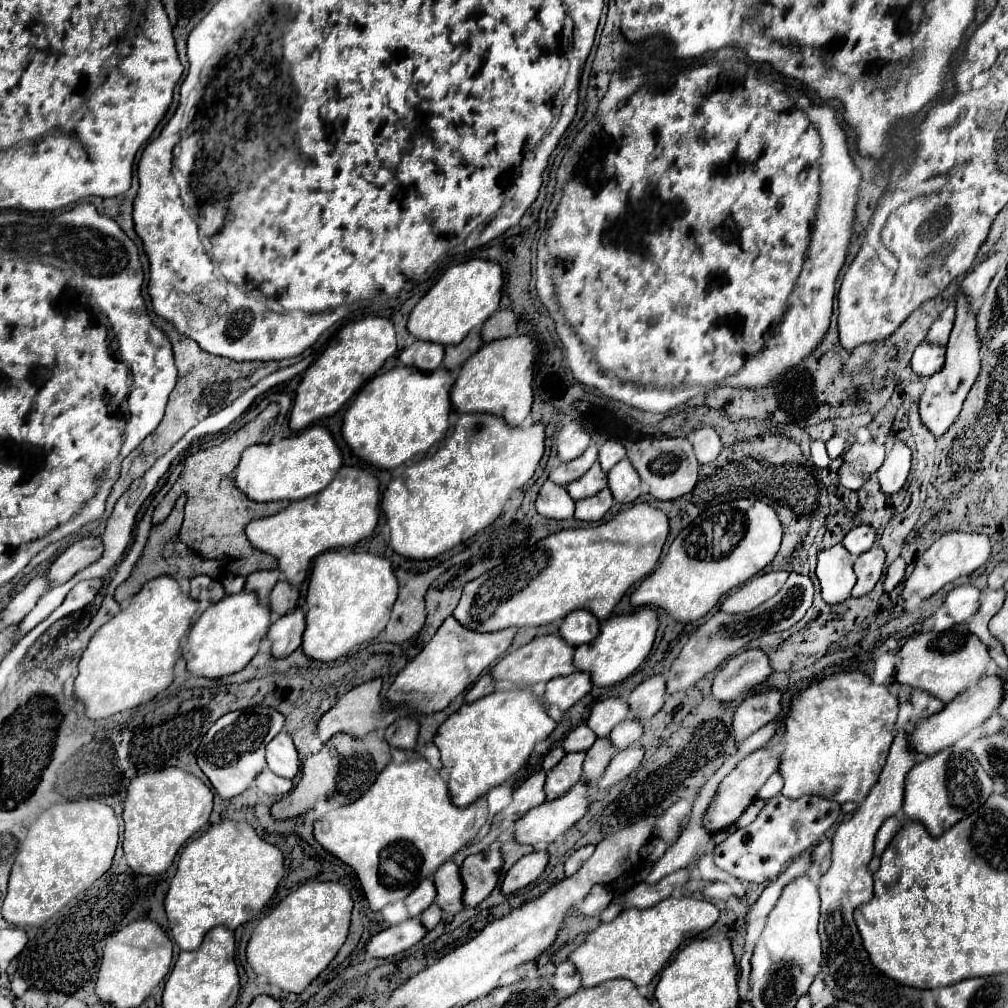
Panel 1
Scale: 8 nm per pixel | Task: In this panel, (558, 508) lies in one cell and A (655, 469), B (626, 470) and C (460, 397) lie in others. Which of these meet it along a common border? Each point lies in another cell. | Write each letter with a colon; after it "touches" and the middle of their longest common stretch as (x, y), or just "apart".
A: apart
B: apart
C: apart

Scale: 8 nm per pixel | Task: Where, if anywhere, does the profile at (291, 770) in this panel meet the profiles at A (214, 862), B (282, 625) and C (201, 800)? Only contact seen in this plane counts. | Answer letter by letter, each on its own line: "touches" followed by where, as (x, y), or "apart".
A: apart
B: apart
C: apart

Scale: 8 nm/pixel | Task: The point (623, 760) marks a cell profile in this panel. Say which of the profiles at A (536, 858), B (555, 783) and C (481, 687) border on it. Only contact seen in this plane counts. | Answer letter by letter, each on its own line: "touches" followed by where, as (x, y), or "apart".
A: apart
B: apart
C: apart

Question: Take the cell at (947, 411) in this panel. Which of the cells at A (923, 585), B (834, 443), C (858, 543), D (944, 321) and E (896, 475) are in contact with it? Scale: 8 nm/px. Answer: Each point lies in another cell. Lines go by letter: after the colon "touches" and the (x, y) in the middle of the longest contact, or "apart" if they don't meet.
A: apart
B: apart
C: apart
D: touches (952, 323)
E: apart

